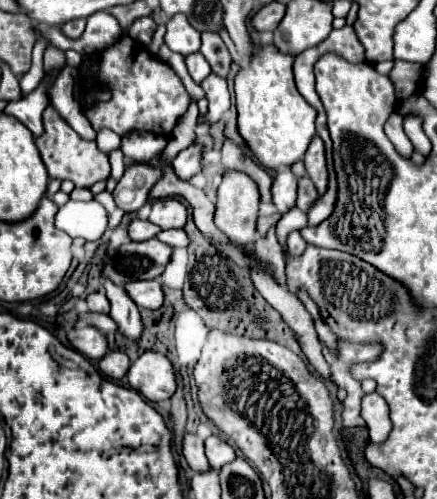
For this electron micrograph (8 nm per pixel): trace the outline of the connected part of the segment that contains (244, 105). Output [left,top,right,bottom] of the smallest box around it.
[234,44,316,170]

